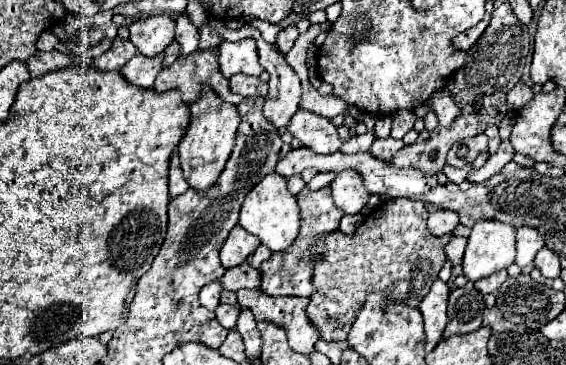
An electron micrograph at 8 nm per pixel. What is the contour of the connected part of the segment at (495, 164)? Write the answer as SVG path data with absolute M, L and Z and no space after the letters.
M502 140L498 152L496 152L496 154L490 154L490 158L486 160L486 164L484 164L480 170L468 174L470 182L484 182L484 180L488 180L490 176L498 174L498 172L512 160L512 156L514 156L514 150L512 150L510 140Z

